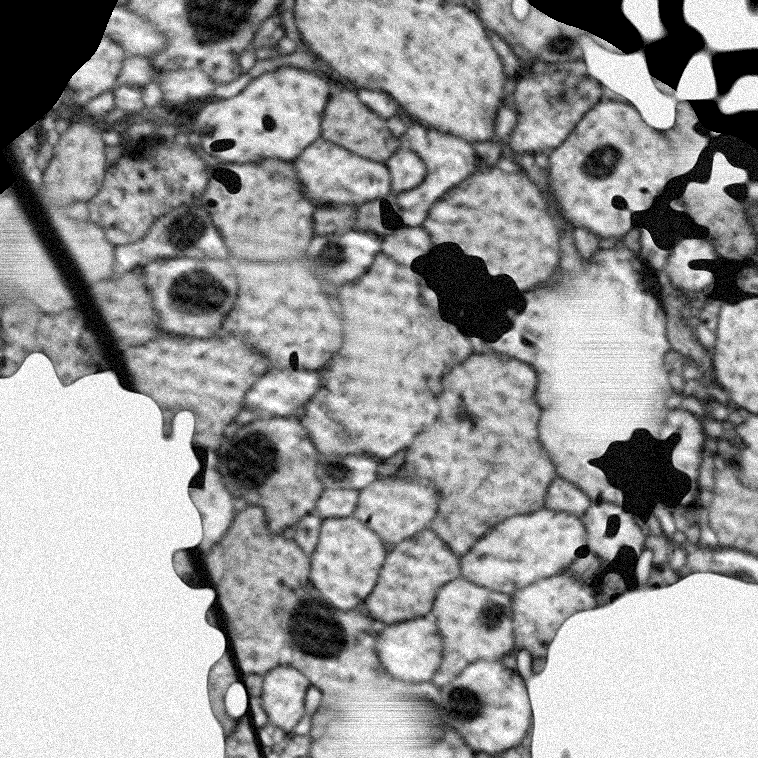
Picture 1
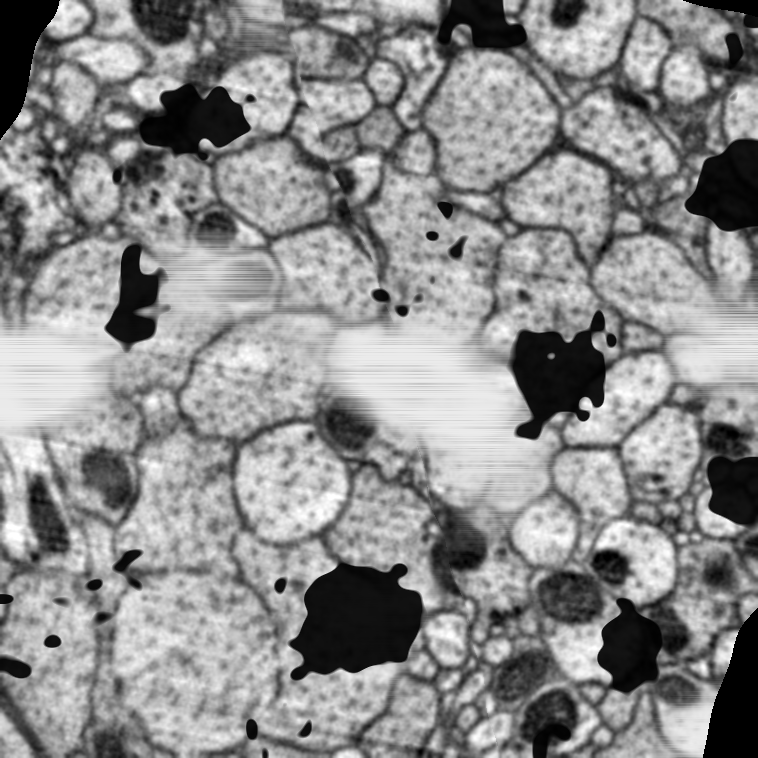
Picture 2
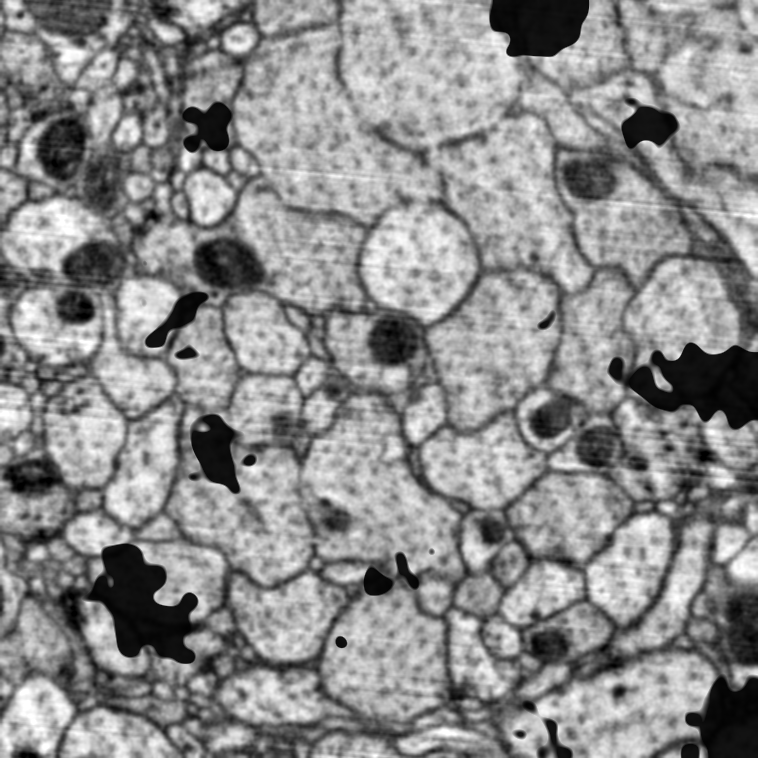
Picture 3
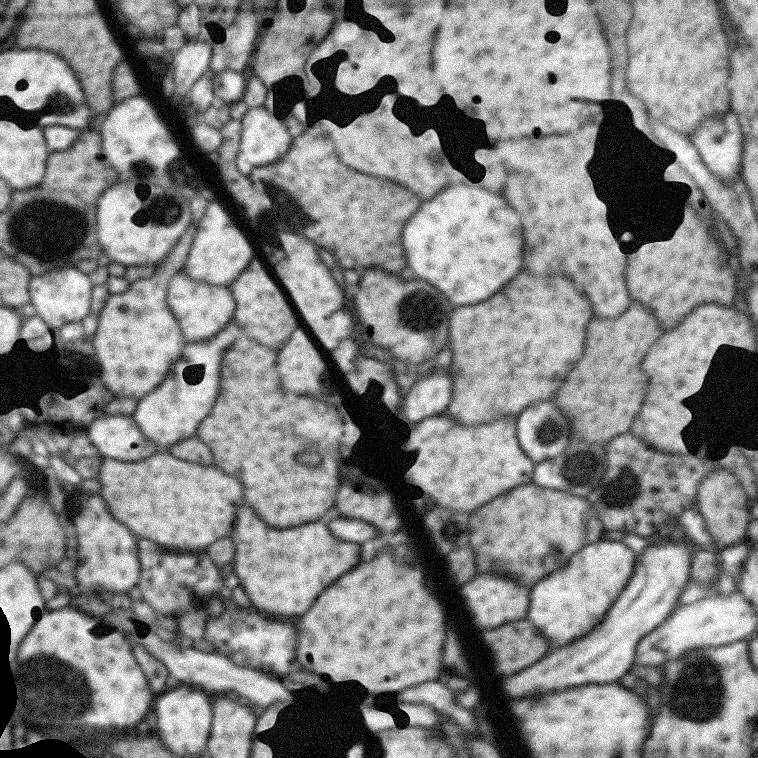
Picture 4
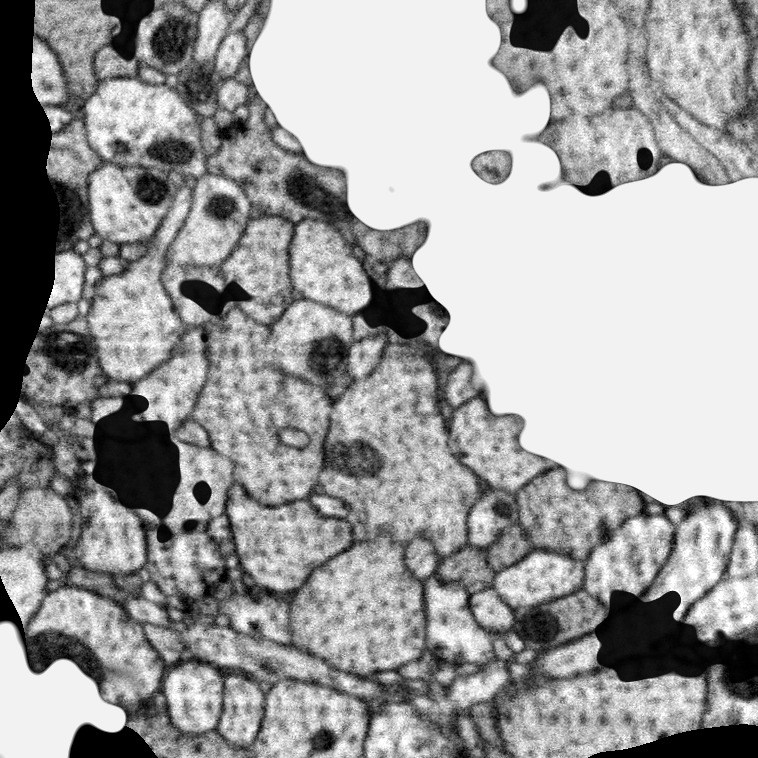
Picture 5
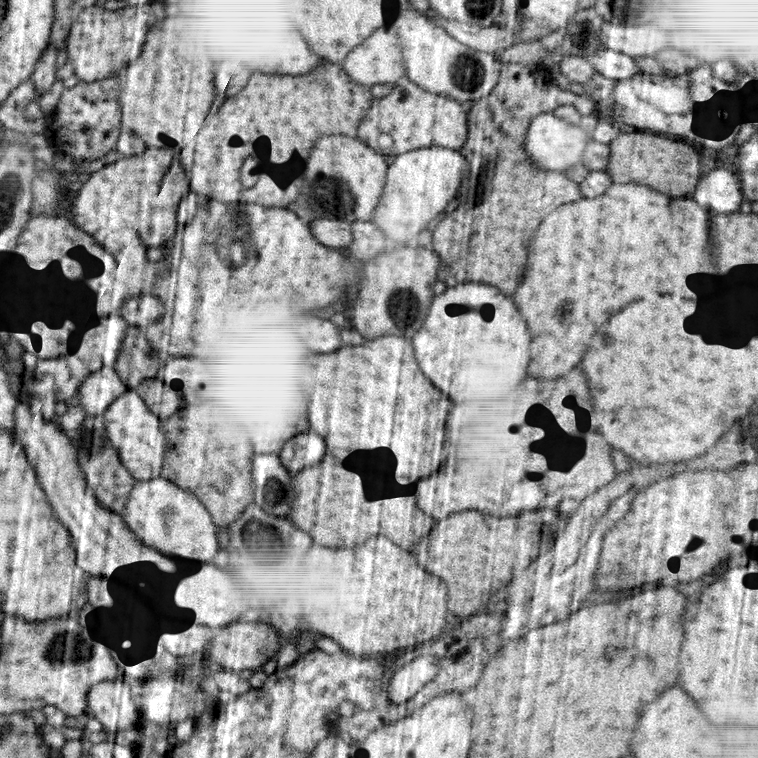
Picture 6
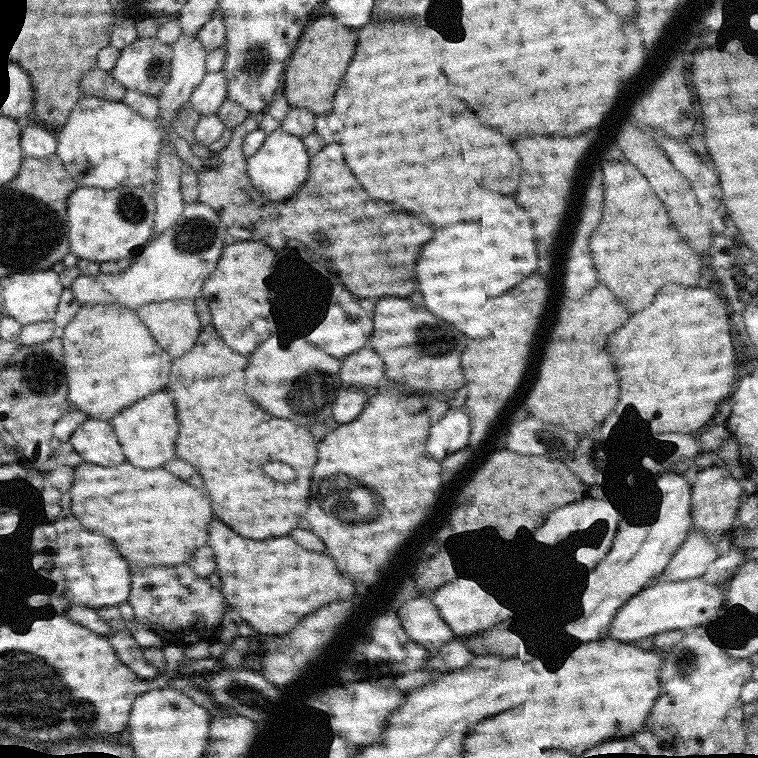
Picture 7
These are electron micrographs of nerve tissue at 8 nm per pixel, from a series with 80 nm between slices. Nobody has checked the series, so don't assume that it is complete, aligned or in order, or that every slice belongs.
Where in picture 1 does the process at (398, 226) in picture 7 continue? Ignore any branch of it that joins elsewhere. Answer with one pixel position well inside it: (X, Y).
(252, 575)

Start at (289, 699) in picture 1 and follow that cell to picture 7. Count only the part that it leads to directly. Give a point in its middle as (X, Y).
(278, 170)

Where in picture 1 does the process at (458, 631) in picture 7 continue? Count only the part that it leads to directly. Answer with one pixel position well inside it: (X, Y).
(331, 171)

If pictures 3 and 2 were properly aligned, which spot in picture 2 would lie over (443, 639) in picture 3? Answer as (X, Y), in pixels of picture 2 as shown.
(437, 104)

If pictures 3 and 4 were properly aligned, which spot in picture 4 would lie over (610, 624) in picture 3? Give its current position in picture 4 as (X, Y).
(541, 648)

